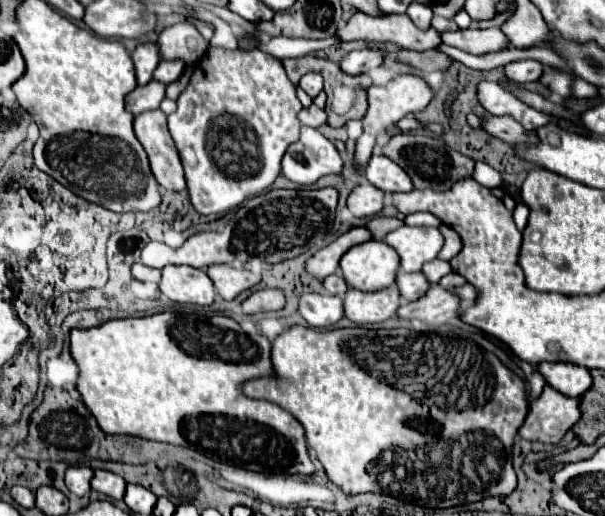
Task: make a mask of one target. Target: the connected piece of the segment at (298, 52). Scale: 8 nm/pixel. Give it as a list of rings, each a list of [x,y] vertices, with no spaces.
[[[335,34],[320,40],[276,36],[276,38],[270,38],[268,44],[260,44],[260,50],[268,52],[276,58],[298,58],[298,56],[304,56],[304,54],[310,54],[310,52],[316,52],[340,43],[340,39]]]

